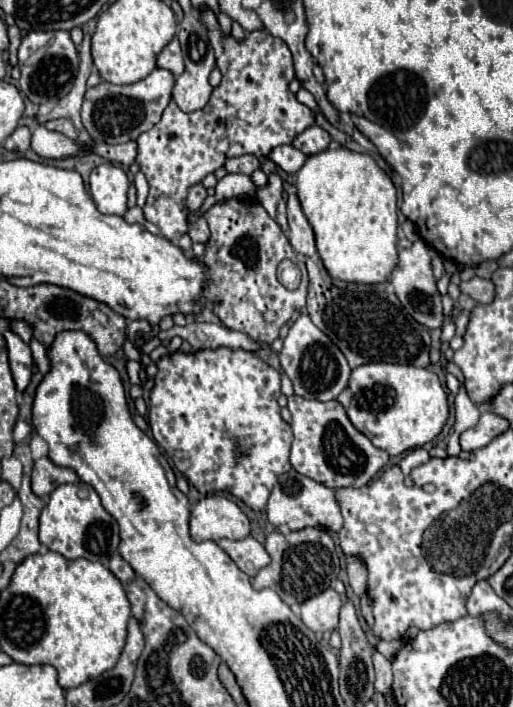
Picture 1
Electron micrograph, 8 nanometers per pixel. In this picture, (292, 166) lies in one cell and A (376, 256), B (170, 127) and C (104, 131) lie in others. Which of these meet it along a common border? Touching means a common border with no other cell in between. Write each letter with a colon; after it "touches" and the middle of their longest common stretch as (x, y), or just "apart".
A: touches (301, 167)
B: touches (279, 145)
C: apart

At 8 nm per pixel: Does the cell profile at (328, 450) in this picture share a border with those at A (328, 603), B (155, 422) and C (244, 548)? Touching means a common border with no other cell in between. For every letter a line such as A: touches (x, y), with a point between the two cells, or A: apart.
A: apart
B: touches (291, 445)
C: apart

